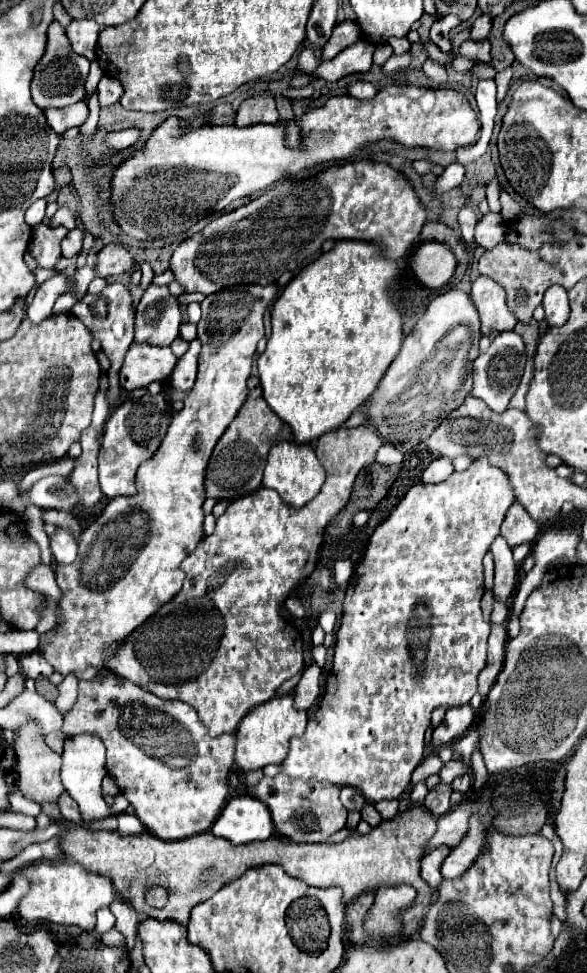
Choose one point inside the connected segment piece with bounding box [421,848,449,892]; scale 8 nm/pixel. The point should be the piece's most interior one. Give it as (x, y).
(430, 865)

